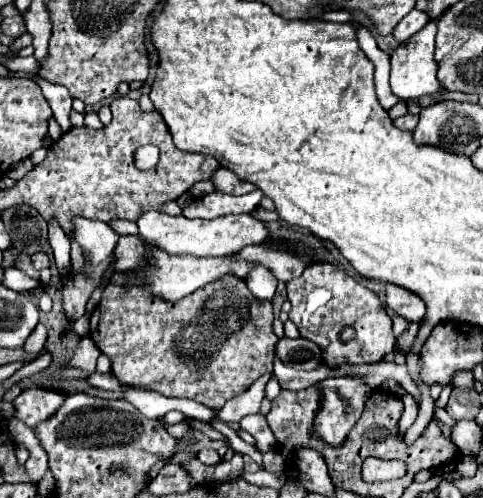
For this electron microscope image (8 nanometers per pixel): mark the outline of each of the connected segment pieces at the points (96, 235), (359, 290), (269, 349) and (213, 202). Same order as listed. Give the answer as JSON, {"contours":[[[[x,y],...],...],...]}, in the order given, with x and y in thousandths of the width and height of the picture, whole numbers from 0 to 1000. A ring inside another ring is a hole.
{"contours":[[[[157,438],[149,446],[157,454],[149,482],[161,486],[178,506],[186,506],[190,530],[207,530],[236,506],[240,482],[248,474],[219,446],[182,442],[182,438]]],[[[646,530],[629,542],[621,558],[600,562],[592,578],[596,602],[605,610],[600,643],[617,655],[625,679],[638,679],[658,691],[675,735],[787,727],[799,711],[816,703],[820,679],[812,671],[812,643],[787,610],[783,594],[729,562],[712,542],[696,538],[692,530]],[[654,578],[683,582],[687,598],[650,631],[634,631],[634,594]]],[[[480,550],[427,570],[369,606],[340,606],[302,578],[257,578],[261,558],[236,554],[186,635],[186,679],[228,719],[236,755],[265,775],[306,775],[348,799],[393,799],[455,823],[476,799],[509,787],[526,763],[563,747],[576,675],[563,663],[563,610],[522,594],[505,562]]],[[[526,382],[505,394],[476,394],[476,390],[460,390],[460,386],[439,386],[418,398],[402,398],[377,422],[377,430],[385,438],[431,438],[431,442],[455,438],[468,430],[505,430],[505,426],[522,426],[534,414],[538,398],[542,398],[538,382]]]]}

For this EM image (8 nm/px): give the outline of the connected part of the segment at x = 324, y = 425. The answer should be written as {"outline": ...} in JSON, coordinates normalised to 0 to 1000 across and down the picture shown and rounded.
{"outline":[[[679,759],[663,767],[658,779],[667,783],[667,799],[663,799],[663,831],[654,831],[650,859],[646,859],[650,876],[667,880],[683,896],[704,896],[716,884],[729,855],[749,835],[754,807],[770,791],[770,779],[749,763],[733,763],[733,759]]]}

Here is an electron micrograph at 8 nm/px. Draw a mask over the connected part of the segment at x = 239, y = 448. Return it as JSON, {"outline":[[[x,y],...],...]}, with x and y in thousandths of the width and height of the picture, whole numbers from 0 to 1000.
{"outline":[[[447,839],[435,853],[449,865],[462,869],[476,886],[474,896],[487,906],[516,914],[538,936],[545,938],[542,912],[534,908],[522,894],[501,884],[468,849]]]}

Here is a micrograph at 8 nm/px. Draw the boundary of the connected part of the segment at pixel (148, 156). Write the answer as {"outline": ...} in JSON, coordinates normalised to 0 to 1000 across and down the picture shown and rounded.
{"outline":[[[294,293],[294,297],[286,297],[286,305],[277,309],[282,337],[290,337],[290,341],[315,337],[315,297],[319,293]]]}

